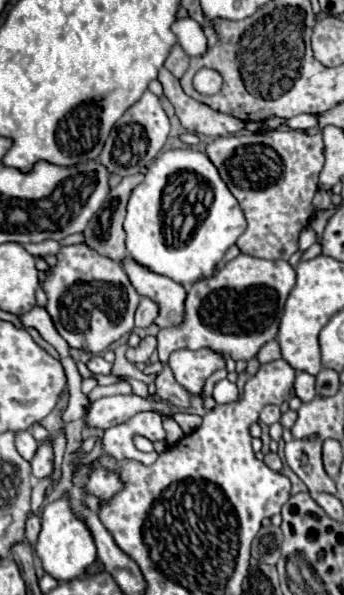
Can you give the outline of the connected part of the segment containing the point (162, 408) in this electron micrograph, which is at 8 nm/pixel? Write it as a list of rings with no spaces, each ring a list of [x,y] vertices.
[[[127,394],[127,396],[107,396],[107,398],[99,398],[91,402],[85,422],[89,426],[107,430],[107,428],[127,422],[131,416],[139,412],[157,412],[159,416],[173,418],[173,410],[169,404],[161,400],[153,400],[153,398],[151,400],[141,398],[137,394]]]

